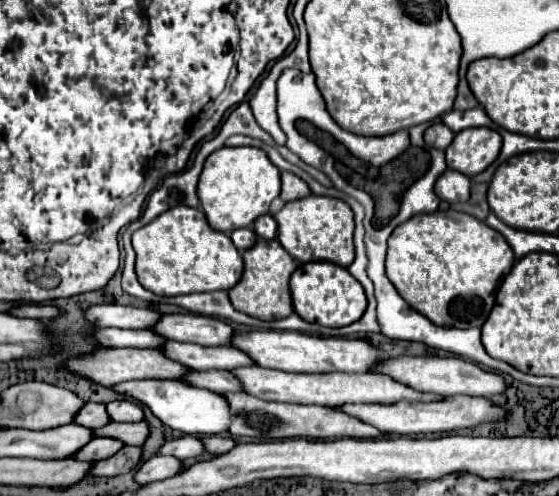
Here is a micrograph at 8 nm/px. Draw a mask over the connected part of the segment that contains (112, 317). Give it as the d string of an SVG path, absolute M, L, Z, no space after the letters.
M119 304L91 306L85 316L91 324L101 326L101 328L131 328L131 330L153 328L161 318L161 314L155 310L119 306Z

